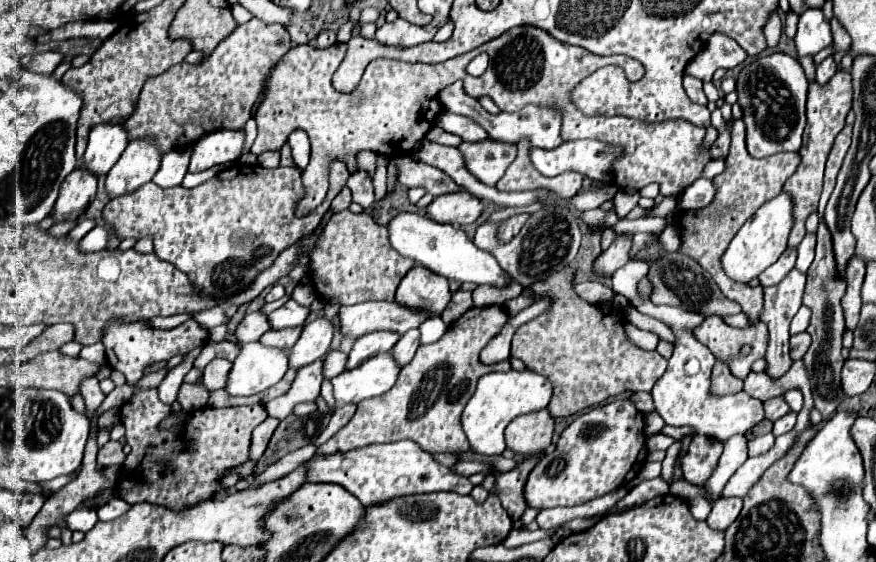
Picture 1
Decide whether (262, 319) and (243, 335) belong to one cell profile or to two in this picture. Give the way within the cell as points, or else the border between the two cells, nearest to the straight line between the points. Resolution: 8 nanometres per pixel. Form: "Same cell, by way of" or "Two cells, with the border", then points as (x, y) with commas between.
Same cell, by way of (252, 327)

